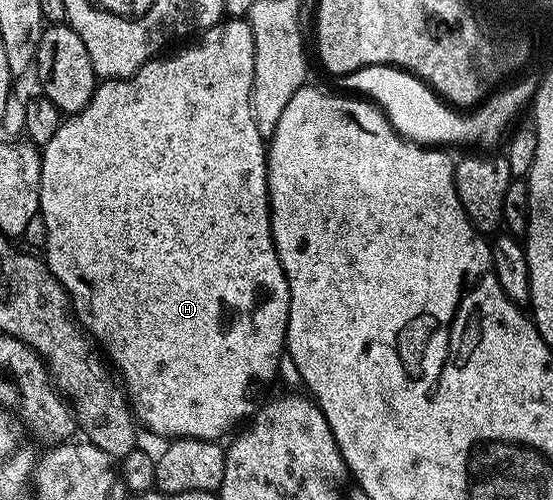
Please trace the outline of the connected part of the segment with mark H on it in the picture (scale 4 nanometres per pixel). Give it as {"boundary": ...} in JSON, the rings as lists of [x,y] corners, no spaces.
{"boundary":[[[224,19],[211,29],[202,30],[200,39],[196,45],[175,53],[172,57],[159,55],[154,59],[146,61],[138,71],[131,77],[122,79],[103,79],[96,84],[95,93],[92,94],[88,103],[79,113],[70,114],[57,127],[57,135],[49,139],[49,143],[42,146],[41,156],[43,166],[41,167],[41,199],[39,200],[39,212],[44,219],[47,228],[47,243],[45,246],[45,260],[47,268],[59,281],[64,294],[69,298],[73,317],[80,326],[87,325],[86,332],[96,337],[103,344],[105,352],[111,356],[113,364],[119,368],[123,376],[123,385],[131,396],[131,405],[135,408],[134,416],[138,424],[143,425],[151,433],[166,439],[194,439],[196,441],[215,441],[219,439],[226,429],[231,429],[239,420],[250,418],[257,408],[259,396],[263,388],[275,377],[279,369],[279,360],[284,360],[285,346],[287,343],[287,320],[289,319],[289,283],[285,271],[279,262],[279,256],[275,250],[275,244],[271,238],[271,211],[267,203],[267,150],[265,139],[257,131],[257,123],[253,123],[251,114],[251,88],[253,87],[253,71],[255,70],[255,48],[253,47],[253,31],[251,22],[246,19]]]}

